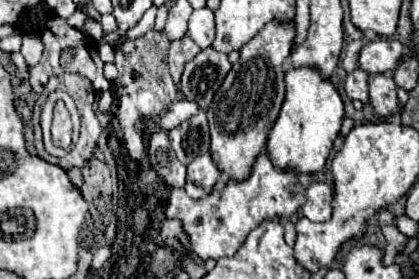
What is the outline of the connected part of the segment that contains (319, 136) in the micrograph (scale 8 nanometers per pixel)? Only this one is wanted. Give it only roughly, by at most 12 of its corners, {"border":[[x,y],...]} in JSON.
{"border":[[317,67],[285,71],[267,151],[279,169],[319,171],[343,101]]}

